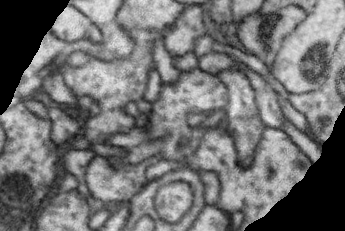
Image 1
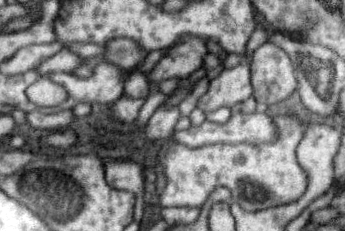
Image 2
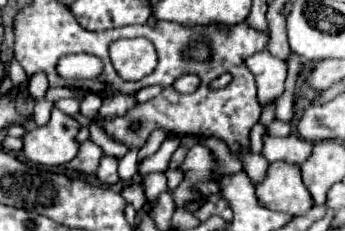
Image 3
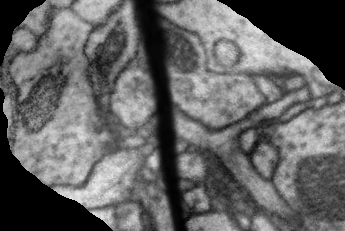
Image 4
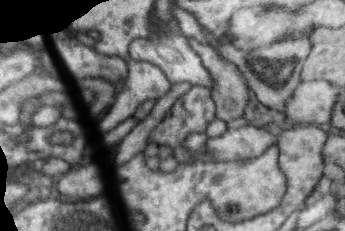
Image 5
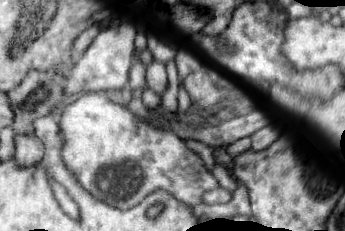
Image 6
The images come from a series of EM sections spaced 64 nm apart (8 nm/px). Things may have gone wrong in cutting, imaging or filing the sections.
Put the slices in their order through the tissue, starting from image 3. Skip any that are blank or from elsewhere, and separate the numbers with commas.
3, 1, 5, 2, 4, 6

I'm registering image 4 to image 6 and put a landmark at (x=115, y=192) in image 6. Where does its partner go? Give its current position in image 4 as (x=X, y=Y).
(x=179, y=41)

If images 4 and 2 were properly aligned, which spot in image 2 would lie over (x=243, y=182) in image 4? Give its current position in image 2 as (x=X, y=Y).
(x=117, y=136)

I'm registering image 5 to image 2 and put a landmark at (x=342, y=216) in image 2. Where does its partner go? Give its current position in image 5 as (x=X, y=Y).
(x=330, y=210)

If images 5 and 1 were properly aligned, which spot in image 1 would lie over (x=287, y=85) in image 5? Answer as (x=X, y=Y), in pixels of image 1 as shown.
(x=256, y=15)

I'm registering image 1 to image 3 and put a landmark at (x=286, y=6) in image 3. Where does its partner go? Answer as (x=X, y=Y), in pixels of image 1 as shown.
(x=302, y=103)

